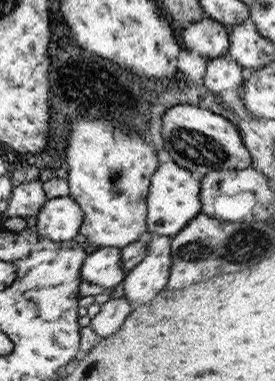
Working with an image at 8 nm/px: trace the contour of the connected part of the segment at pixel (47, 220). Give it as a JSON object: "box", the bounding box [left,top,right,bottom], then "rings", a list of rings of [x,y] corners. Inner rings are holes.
{"box":[35,195,83,242],"rings":[[[69,195],[46,199],[35,217],[36,233],[53,242],[68,241],[78,233],[83,211]]]}

